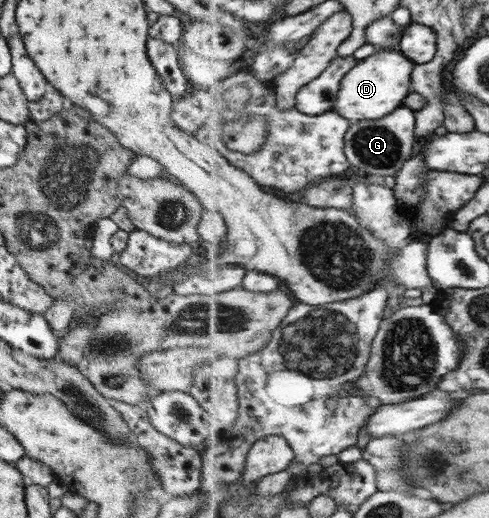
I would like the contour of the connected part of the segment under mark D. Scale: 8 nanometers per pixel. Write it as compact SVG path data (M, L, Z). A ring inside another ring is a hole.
M381 49L376 55L360 60L342 79L334 109L352 123L358 120L379 120L390 116L412 93L412 72L417 64L392 49Z

